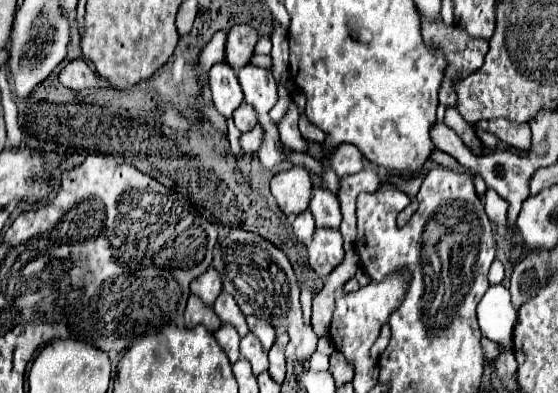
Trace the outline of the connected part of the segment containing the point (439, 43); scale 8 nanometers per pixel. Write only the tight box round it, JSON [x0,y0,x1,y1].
[421,16,489,106]

